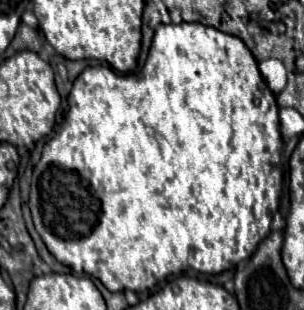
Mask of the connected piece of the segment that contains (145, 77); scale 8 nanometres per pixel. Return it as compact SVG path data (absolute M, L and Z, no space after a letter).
M160 24L154 32L152 48L144 68L136 74L118 74L108 66L86 68L74 82L69 96L69 110L60 129L44 146L42 158L34 168L34 184L30 188L30 210L36 232L44 240L50 254L76 274L98 278L110 292L134 290L144 292L154 288L170 274L196 270L202 274L220 274L234 268L238 262L252 256L258 244L268 236L272 214L278 210L282 192L280 172L280 120L278 104L272 90L266 86L258 64L246 44L226 32L204 24Z

